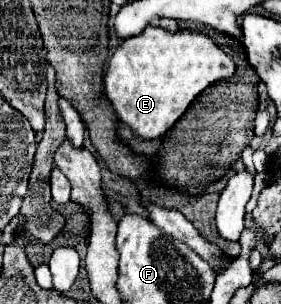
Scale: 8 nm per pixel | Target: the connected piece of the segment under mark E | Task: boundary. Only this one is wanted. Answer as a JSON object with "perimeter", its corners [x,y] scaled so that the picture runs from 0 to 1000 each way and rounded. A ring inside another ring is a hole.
{"perimeter":[[[530,86],[509,112],[416,151],[388,197],[367,296],[423,401],[452,408],[495,454],[544,461],[651,382],[715,296],[772,263],[822,257],[829,237],[829,197],[737,112],[680,99],[609,112],[566,86]]]}

